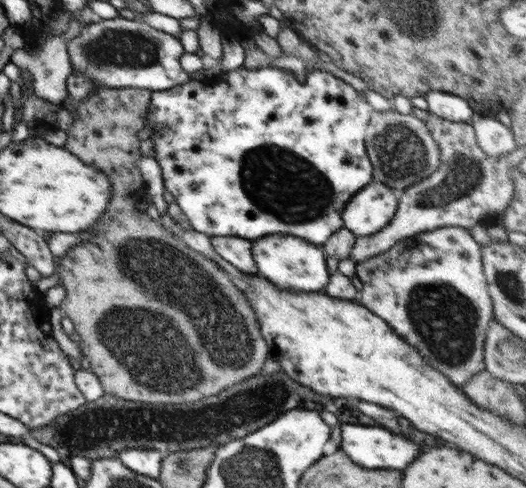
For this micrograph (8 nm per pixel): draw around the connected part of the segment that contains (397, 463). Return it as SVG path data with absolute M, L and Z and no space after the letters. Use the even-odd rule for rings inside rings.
M345 423L341 425L341 429L343 429L343 445L340 445L339 449L343 450L349 459L353 459L353 463L365 469L405 469L421 453L421 445L381 427L363 427L363 425Z

